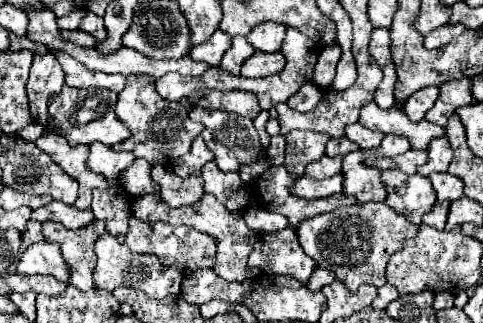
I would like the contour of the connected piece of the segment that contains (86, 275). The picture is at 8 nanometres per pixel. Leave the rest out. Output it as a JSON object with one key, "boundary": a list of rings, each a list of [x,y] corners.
{"boundary":[[[94,220],[88,226],[82,226],[78,230],[64,228],[58,222],[42,222],[44,238],[50,242],[58,242],[62,248],[62,256],[70,268],[70,284],[78,290],[86,292],[94,288],[92,272],[96,266],[96,254],[94,244],[96,238],[104,232],[104,222]]]}

